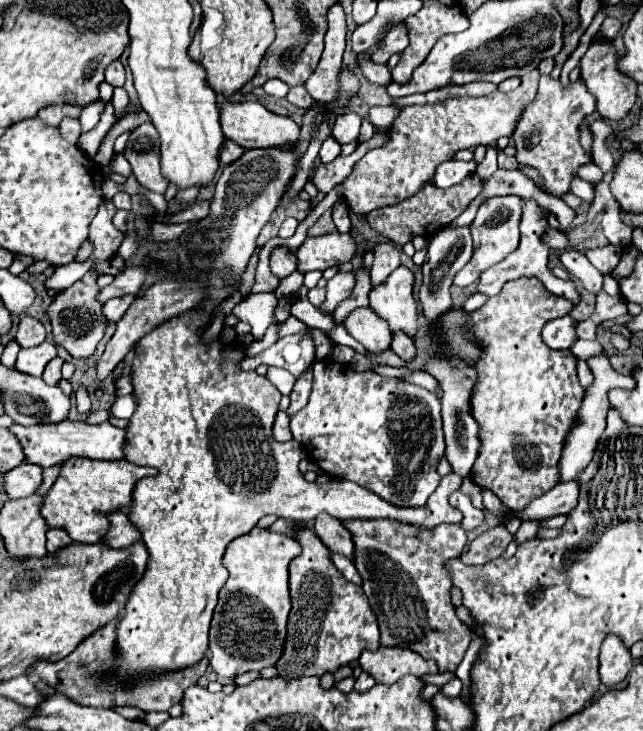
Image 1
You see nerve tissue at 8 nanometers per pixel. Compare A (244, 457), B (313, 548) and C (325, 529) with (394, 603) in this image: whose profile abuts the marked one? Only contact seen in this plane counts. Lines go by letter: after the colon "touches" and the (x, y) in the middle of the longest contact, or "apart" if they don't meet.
A: touches (402, 521)
B: touches (374, 613)
C: touches (351, 538)

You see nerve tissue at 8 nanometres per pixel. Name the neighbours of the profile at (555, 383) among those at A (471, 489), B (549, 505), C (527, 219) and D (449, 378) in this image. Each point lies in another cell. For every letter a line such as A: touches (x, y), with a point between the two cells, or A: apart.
A: touches (475, 483)
B: touches (536, 497)
C: touches (540, 281)
D: touches (474, 418)

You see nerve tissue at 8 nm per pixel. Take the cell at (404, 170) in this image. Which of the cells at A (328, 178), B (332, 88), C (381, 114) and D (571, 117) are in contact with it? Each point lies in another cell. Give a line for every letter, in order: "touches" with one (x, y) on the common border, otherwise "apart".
A: touches (364, 154)
B: apart
C: touches (394, 120)
D: touches (526, 105)

